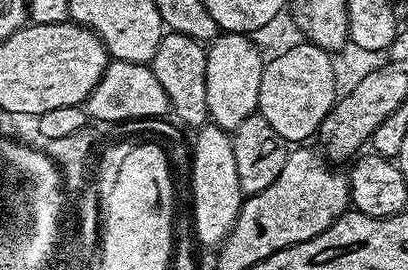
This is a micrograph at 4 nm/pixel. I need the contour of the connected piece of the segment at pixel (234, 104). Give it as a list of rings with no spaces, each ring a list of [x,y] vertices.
[[[222,32],[209,41],[206,50],[206,81],[208,82],[209,119],[218,128],[233,130],[244,118],[258,112],[260,78],[264,59],[249,35],[241,32]]]

